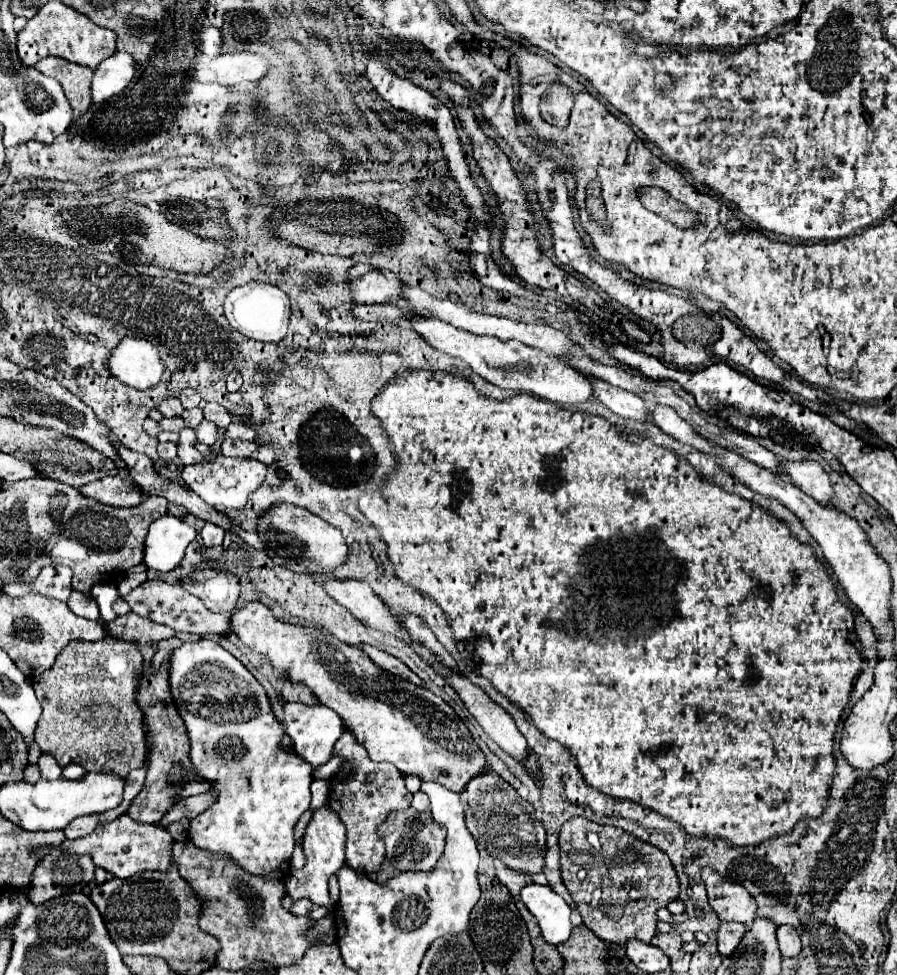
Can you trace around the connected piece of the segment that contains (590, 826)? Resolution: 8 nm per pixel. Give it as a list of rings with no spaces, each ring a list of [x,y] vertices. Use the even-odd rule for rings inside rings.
[[[581,816],[569,820],[559,834],[559,848],[561,848],[561,872],[565,876],[573,876],[575,872],[583,870],[583,878],[581,880],[567,880],[565,878],[565,886],[575,902],[575,906],[579,908],[581,916],[583,916],[583,924],[595,932],[601,940],[607,942],[617,942],[617,944],[625,944],[625,940],[637,938],[643,942],[651,942],[651,938],[655,936],[655,924],[657,924],[657,908],[667,906],[671,900],[677,898],[679,894],[679,878],[675,874],[675,868],[671,864],[671,860],[659,850],[653,848],[651,844],[645,844],[633,836],[629,836],[625,830],[615,828],[615,826],[601,826],[595,822],[589,822]],[[639,880],[641,886],[645,886],[645,898],[641,898],[639,902],[629,902],[629,888],[633,886],[633,882]]]

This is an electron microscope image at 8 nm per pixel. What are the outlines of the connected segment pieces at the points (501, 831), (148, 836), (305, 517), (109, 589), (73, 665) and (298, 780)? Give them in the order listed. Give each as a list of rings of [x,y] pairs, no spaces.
[[[485,772],[485,776],[475,776],[467,784],[467,810],[465,822],[471,836],[491,854],[501,858],[509,868],[523,874],[535,874],[543,868],[545,856],[545,828],[535,816],[533,806],[517,796],[517,790],[503,778]]]
[[[119,816],[113,822],[105,822],[103,826],[97,826],[91,834],[83,836],[83,838],[75,838],[75,840],[65,840],[59,846],[49,846],[49,848],[39,848],[37,858],[45,856],[45,852],[51,852],[53,848],[65,848],[65,852],[77,852],[87,854],[93,858],[95,866],[105,868],[109,874],[117,876],[117,878],[129,878],[137,872],[145,872],[145,870],[167,870],[171,864],[171,848],[173,848],[175,840],[171,838],[171,834],[155,824],[141,824],[131,820],[129,816]]]
[[[275,504],[267,514],[263,514],[259,518],[259,538],[269,558],[293,572],[333,572],[347,560],[349,554],[349,546],[337,528],[293,504]]]
[[[113,582],[95,584],[95,586],[91,588],[91,596],[93,596],[93,600],[95,600],[97,606],[99,606],[99,612],[101,612],[101,620],[103,620],[103,622],[111,622],[111,620],[117,618],[117,614],[115,614],[115,610],[113,610],[115,598],[119,598],[117,584],[113,584]]]
[[[107,636],[101,642],[70,641],[57,656],[53,668],[33,678],[37,700],[43,706],[43,714],[35,732],[35,740],[41,750],[51,752],[61,766],[77,762],[87,772],[113,772],[125,778],[133,768],[141,768],[147,754],[143,712],[137,704],[137,688],[143,676],[143,664],[145,660],[139,652],[139,646],[123,638]]]
[[[205,638],[197,642],[183,642],[181,648],[169,656],[169,686],[177,712],[181,712],[181,718],[185,720],[185,730],[191,742],[191,772],[211,782],[211,790],[217,792],[217,802],[191,820],[187,830],[189,840],[205,852],[229,856],[249,874],[287,876],[295,848],[293,826],[311,804],[309,786],[313,782],[313,768],[307,764],[307,760],[299,758],[295,750],[287,752],[281,748],[281,738],[287,732],[285,726],[275,718],[265,688],[241,662],[235,664],[235,658],[231,658],[233,656],[229,656],[229,652],[218,642]]]

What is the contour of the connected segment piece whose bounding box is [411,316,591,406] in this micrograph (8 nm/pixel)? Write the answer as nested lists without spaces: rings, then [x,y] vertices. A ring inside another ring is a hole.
[[[415,316],[411,320],[411,324],[413,324],[413,330],[417,334],[421,334],[431,346],[439,348],[441,352],[445,352],[453,358],[465,360],[473,368],[473,372],[477,372],[479,376],[483,376],[485,380],[489,380],[491,384],[495,384],[499,388],[531,392],[539,398],[545,398],[549,402],[557,402],[563,406],[579,406],[579,404],[591,400],[591,384],[587,382],[587,378],[583,378],[577,370],[569,368],[569,364],[565,364],[565,360],[549,358],[539,348],[521,344],[517,340],[501,342],[491,336],[477,336],[471,332],[453,328],[451,324],[445,324],[437,318]]]

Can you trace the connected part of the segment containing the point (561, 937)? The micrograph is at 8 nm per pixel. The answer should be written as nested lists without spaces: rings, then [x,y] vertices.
[[[527,884],[521,890],[521,900],[531,912],[549,912],[549,920],[557,920],[557,944],[565,942],[571,936],[571,908],[551,886]]]

